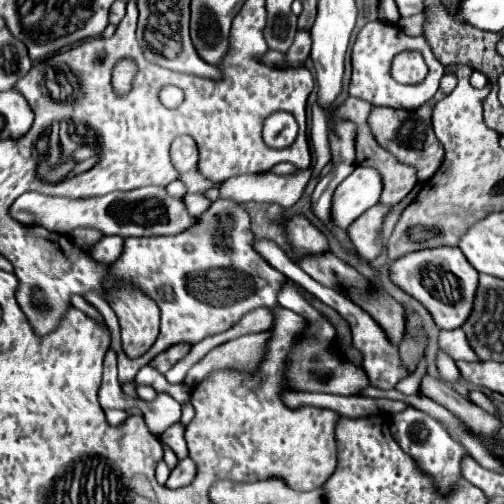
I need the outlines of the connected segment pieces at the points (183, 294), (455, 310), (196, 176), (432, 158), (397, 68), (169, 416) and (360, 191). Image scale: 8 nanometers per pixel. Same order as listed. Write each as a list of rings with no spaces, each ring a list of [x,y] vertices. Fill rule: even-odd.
[[[228,198],[214,200],[212,210],[200,214],[190,228],[178,234],[124,240],[122,256],[110,266],[112,270],[108,274],[108,284],[116,286],[118,282],[130,282],[158,304],[158,340],[144,356],[128,358],[122,350],[116,314],[108,302],[102,302],[102,294],[98,292],[84,294],[84,300],[92,304],[98,314],[104,314],[104,322],[112,332],[112,350],[118,354],[118,378],[122,384],[134,380],[138,370],[168,346],[180,342],[196,344],[206,336],[232,328],[248,310],[254,310],[256,306],[276,306],[276,294],[286,276],[272,268],[262,254],[256,254],[252,242],[254,234],[250,230],[248,210]]]
[[[442,246],[436,250],[418,250],[416,254],[394,260],[390,266],[390,276],[404,292],[420,300],[430,310],[434,322],[442,330],[456,330],[468,320],[478,288],[478,272],[464,258],[460,248]]]
[[[178,136],[172,142],[170,158],[172,158],[174,168],[178,170],[178,180],[184,182],[188,192],[204,194],[206,190],[218,186],[218,184],[212,184],[210,180],[204,180],[202,174],[196,170],[196,162],[198,162],[199,155],[197,145],[192,137]]]
[[[446,74],[442,78],[442,84],[440,84],[440,90],[436,92],[436,96],[432,98],[432,102],[426,102],[422,108],[418,110],[394,110],[394,108],[372,108],[370,112],[370,118],[368,118],[368,124],[370,124],[370,130],[376,138],[376,142],[382,146],[382,148],[388,148],[400,162],[404,164],[410,164],[418,170],[418,180],[424,182],[428,180],[438,168],[440,168],[440,158],[442,158],[442,144],[438,142],[438,138],[434,136],[434,130],[432,130],[432,108],[434,104],[448,96],[452,90],[456,88],[456,76],[454,74]]]
[[[404,52],[396,56],[396,62],[392,64],[392,78],[400,84],[416,84],[422,82],[424,74],[428,74],[426,62],[416,52]]]
[[[158,392],[156,400],[147,402],[139,400],[135,406],[142,412],[146,425],[156,436],[160,436],[172,424],[180,420],[182,406],[169,394]]]
[[[356,166],[356,170],[336,188],[332,216],[340,228],[348,228],[358,216],[380,202],[382,178],[374,168]]]

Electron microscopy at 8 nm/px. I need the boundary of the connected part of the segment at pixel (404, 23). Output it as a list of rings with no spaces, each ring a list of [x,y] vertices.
[[[416,14],[416,16],[410,16],[410,18],[400,18],[398,26],[400,26],[408,36],[422,36],[424,14]]]

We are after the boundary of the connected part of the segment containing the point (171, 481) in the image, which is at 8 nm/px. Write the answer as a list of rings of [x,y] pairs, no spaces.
[[[184,458],[178,462],[178,466],[170,472],[170,478],[166,482],[168,488],[180,488],[180,486],[186,486],[194,480],[196,476],[196,464],[190,460],[190,458]]]

